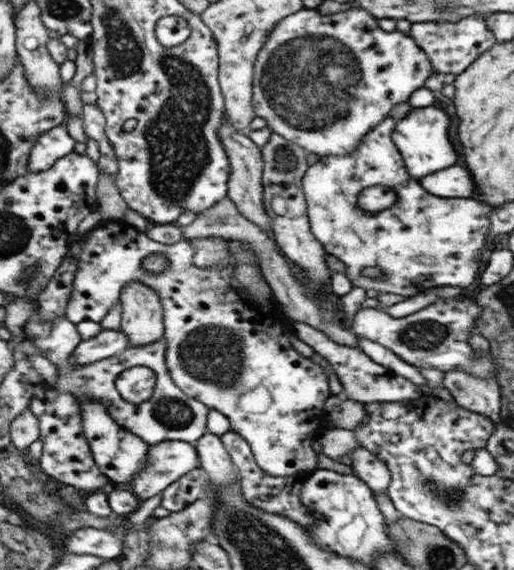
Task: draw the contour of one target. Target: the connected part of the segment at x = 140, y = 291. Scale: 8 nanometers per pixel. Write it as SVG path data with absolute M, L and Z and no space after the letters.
M141 281L128 282L121 291L122 319L120 329L129 339L129 347L140 347L164 338L164 314L159 293Z

